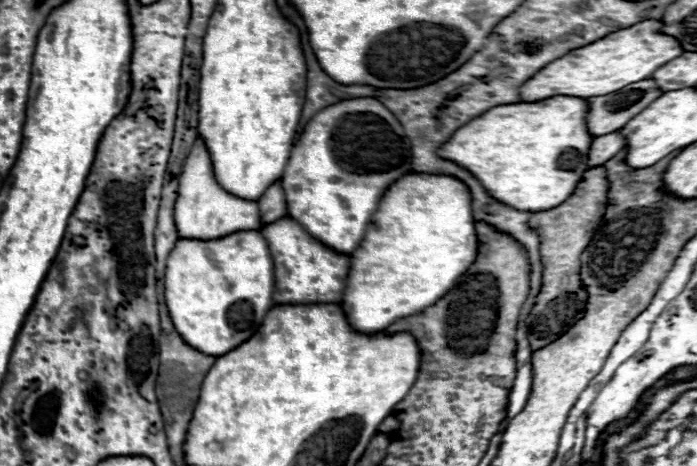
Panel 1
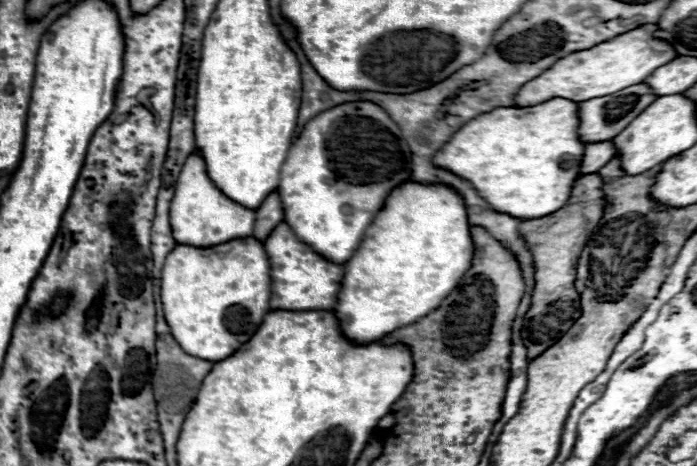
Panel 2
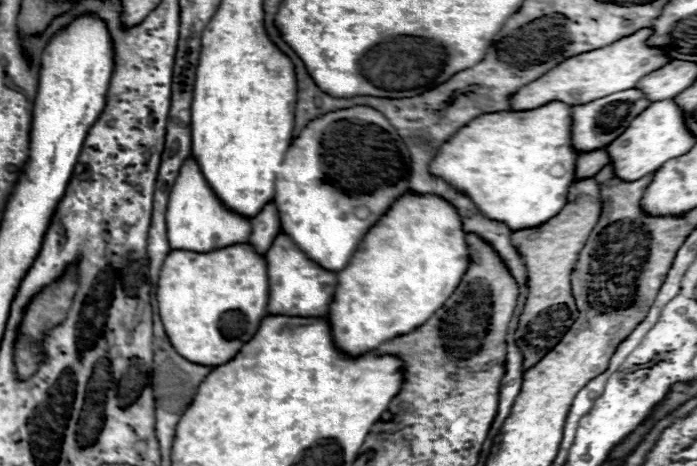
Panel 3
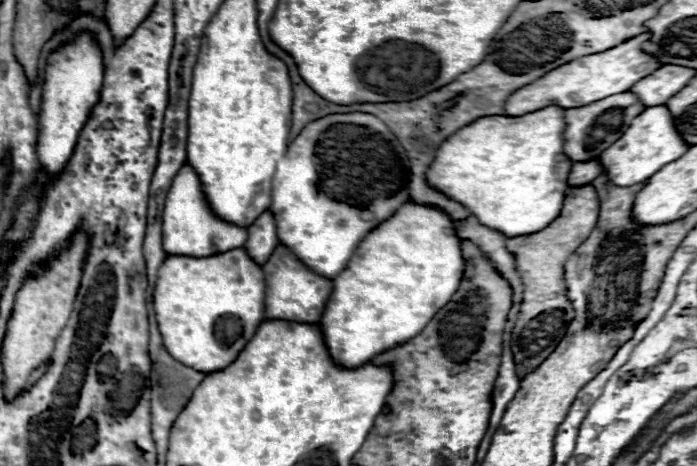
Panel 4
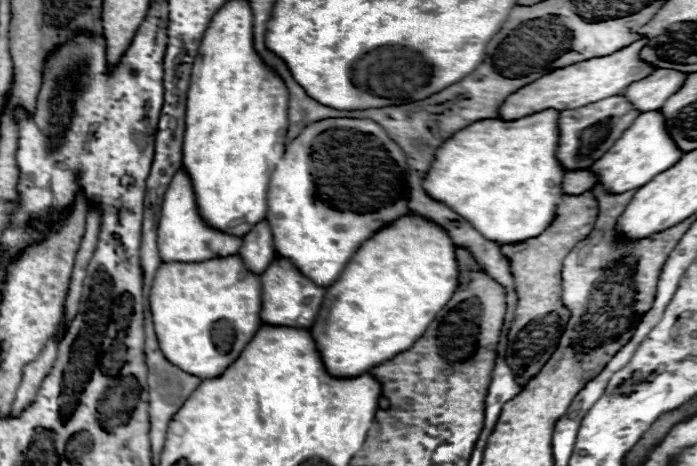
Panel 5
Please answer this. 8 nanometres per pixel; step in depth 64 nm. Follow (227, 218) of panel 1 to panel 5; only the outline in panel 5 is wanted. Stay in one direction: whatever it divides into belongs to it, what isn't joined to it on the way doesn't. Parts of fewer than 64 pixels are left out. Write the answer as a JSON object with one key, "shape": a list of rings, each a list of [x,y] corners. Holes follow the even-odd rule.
{"shape":[[[182,168],[182,172],[176,172],[172,178],[172,184],[168,186],[162,212],[160,212],[160,258],[164,262],[204,262],[210,258],[230,256],[236,254],[242,246],[242,236],[230,236],[224,234],[212,226],[208,226],[196,204],[194,186],[190,182],[188,172]]]}

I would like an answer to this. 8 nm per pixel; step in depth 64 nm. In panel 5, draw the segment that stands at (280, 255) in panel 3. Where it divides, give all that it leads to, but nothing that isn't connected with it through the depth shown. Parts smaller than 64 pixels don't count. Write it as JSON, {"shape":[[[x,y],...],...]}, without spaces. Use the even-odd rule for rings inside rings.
{"shape":[[[276,256],[272,264],[262,272],[262,284],[264,284],[264,308],[260,312],[262,324],[310,328],[316,322],[322,300],[326,296],[326,288],[316,286],[288,258]]]}

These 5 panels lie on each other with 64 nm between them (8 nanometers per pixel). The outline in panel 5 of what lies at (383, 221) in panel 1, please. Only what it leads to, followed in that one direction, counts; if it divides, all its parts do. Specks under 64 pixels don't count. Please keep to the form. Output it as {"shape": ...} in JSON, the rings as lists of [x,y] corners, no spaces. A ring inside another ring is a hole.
{"shape":[[[412,212],[390,222],[368,238],[358,252],[354,252],[340,278],[328,288],[324,308],[320,308],[320,316],[310,328],[328,372],[332,376],[360,376],[362,372],[372,370],[376,364],[392,358],[396,352],[402,352],[422,336],[436,312],[448,304],[456,288],[458,264],[456,246],[450,234],[440,224],[414,216]]]}

